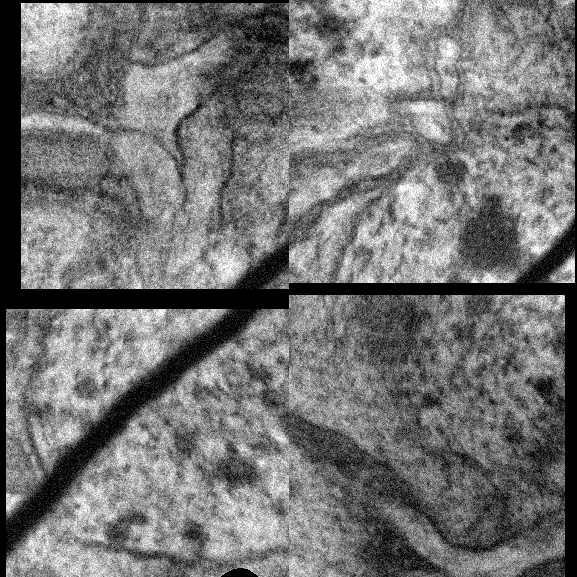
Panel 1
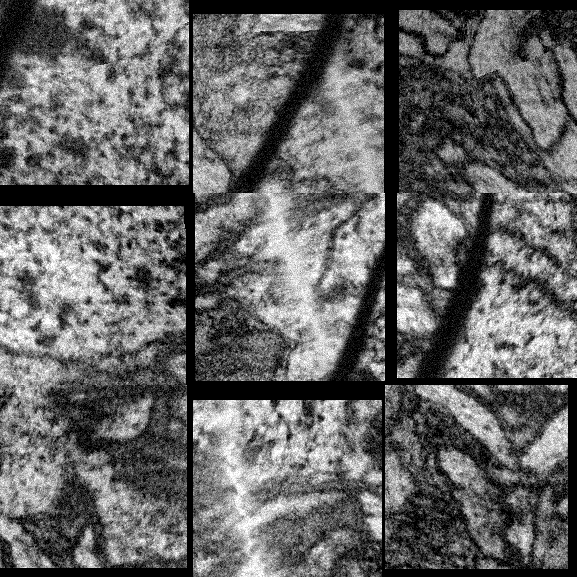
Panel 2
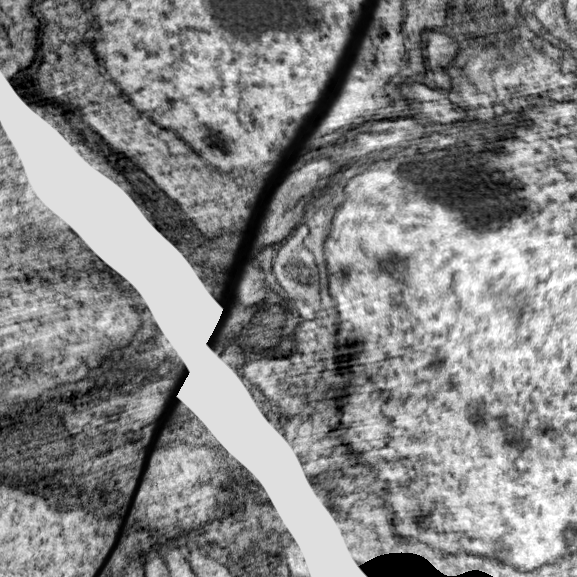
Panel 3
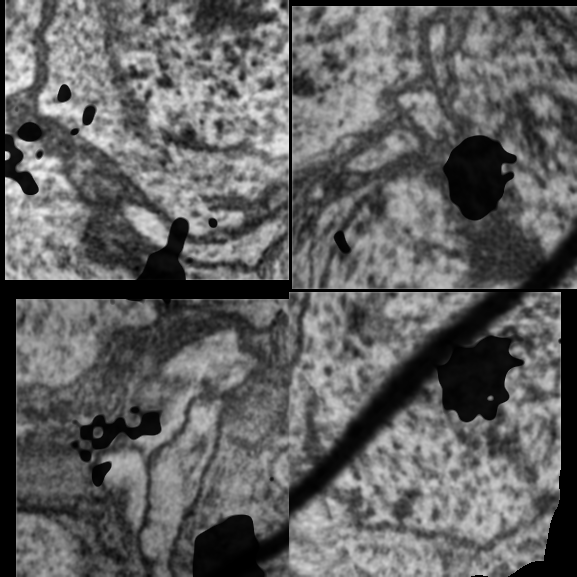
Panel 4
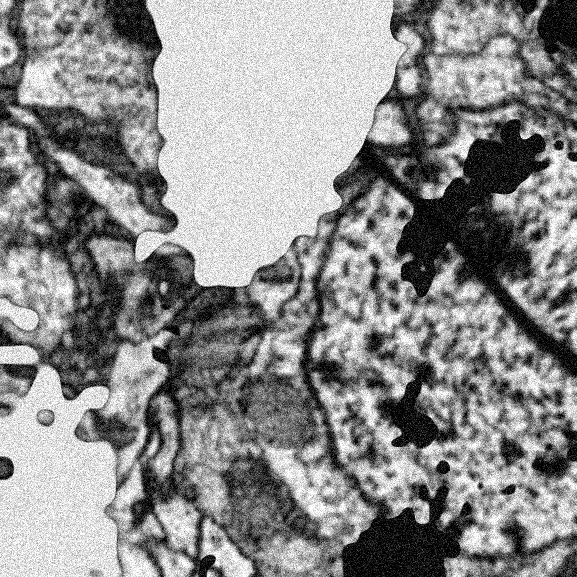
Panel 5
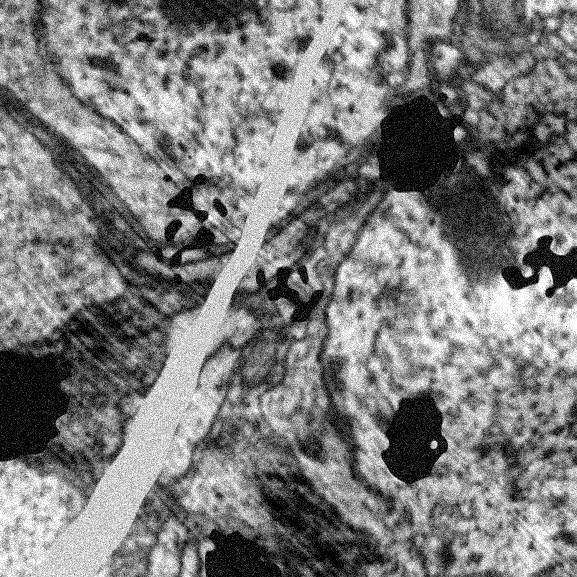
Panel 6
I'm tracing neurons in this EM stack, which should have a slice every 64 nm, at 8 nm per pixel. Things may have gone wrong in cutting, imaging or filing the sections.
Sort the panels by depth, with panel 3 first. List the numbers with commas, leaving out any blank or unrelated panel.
3, 6, 4, 1, 5, 2

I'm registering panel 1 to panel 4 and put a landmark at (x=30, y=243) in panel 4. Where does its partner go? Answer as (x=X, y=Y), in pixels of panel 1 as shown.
(x=322, y=566)

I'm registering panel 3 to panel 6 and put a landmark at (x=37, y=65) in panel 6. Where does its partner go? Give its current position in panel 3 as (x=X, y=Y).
(x=97, y=81)

